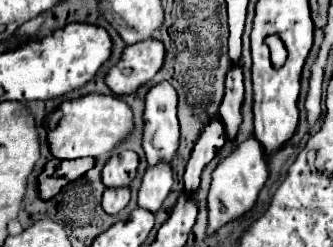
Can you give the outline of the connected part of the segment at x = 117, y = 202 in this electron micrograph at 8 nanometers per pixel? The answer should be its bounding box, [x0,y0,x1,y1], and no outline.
[103,186,131,216]

